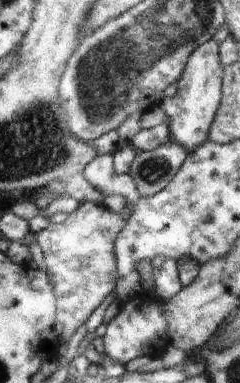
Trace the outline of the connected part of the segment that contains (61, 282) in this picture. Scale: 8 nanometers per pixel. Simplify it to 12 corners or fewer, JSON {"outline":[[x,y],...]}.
{"outline":[[81,204],[36,241],[62,347],[117,282],[125,213]]}

